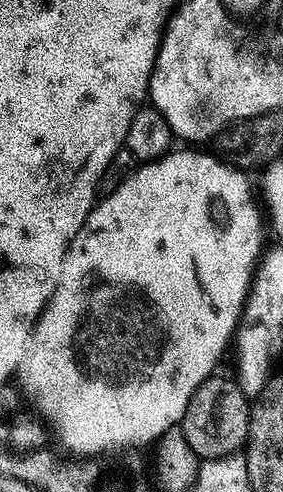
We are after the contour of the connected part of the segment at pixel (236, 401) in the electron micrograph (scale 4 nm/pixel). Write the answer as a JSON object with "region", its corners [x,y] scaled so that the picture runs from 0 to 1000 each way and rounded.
{"region":[[[749,762],[696,787],[654,835],[640,870],[668,909],[707,933],[813,929],[869,907],[887,860],[887,815],[852,795],[841,772]]]}

